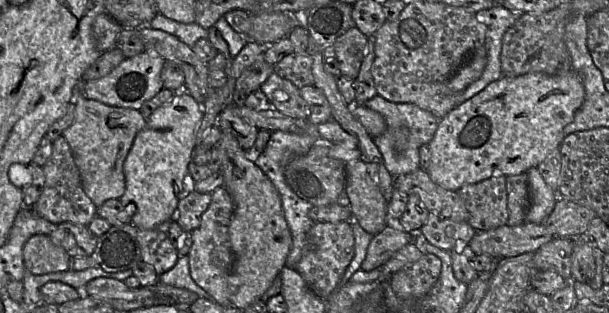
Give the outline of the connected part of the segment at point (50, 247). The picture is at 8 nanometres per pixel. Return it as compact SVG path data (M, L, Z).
M34 235L23 247L24 266L34 275L67 271L72 259L49 235Z

